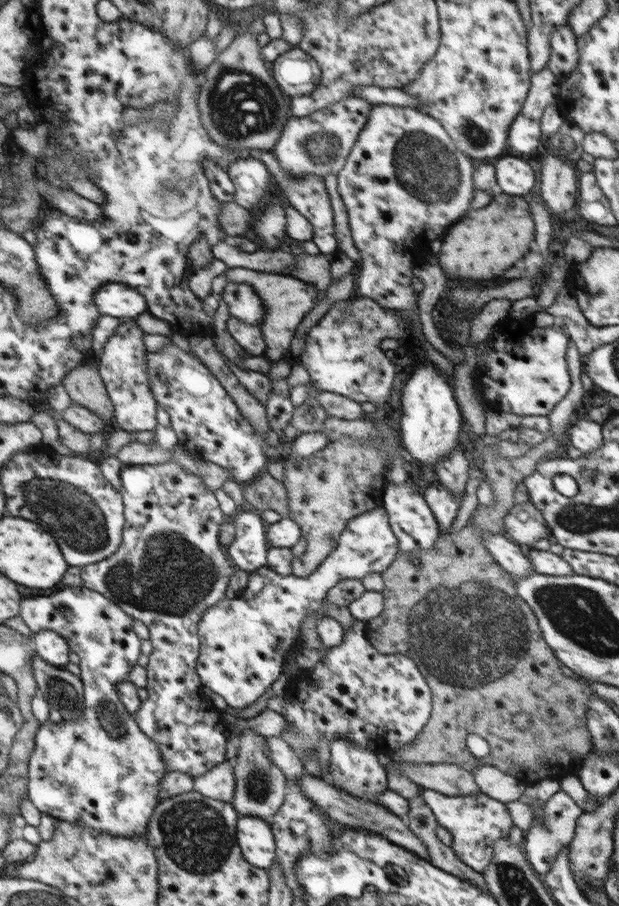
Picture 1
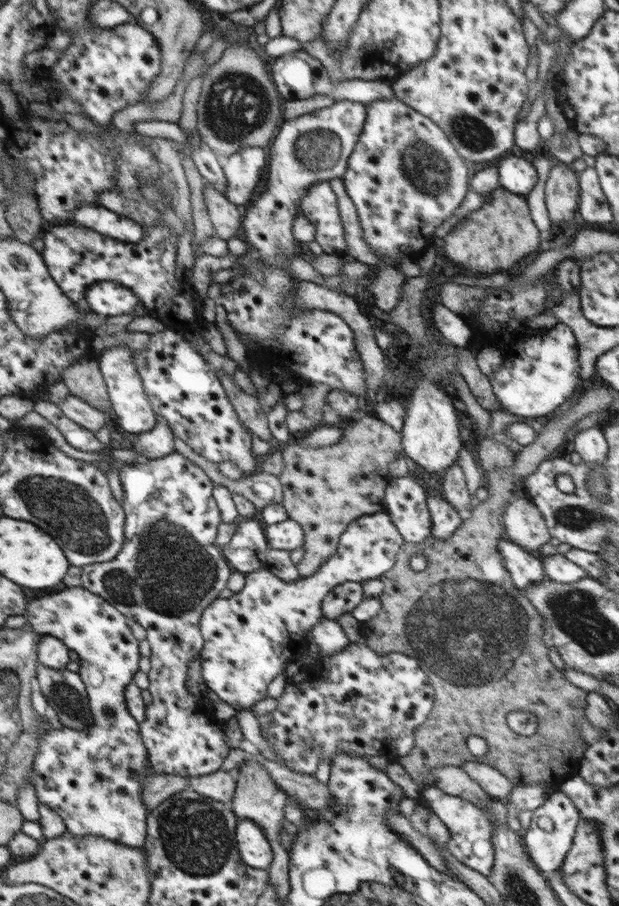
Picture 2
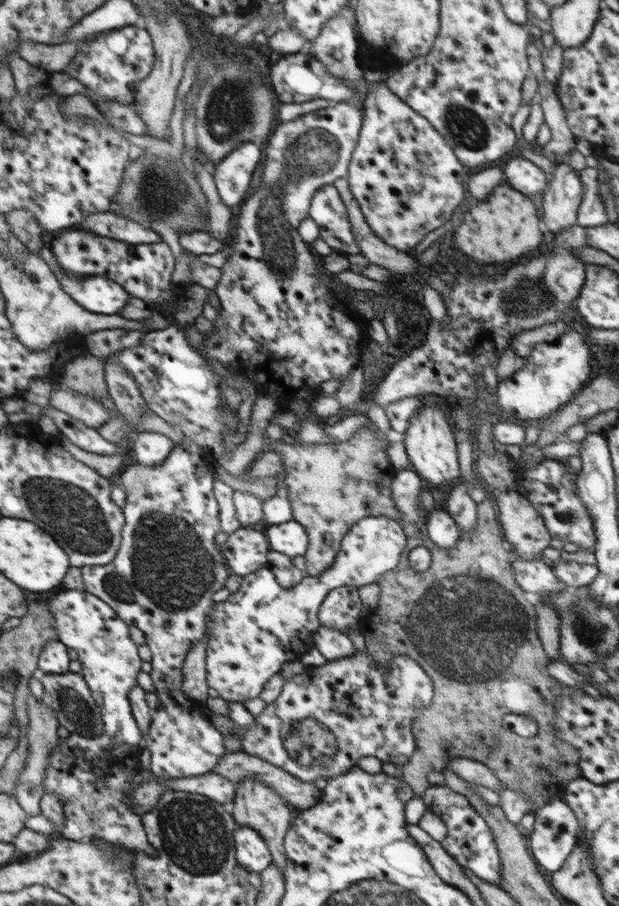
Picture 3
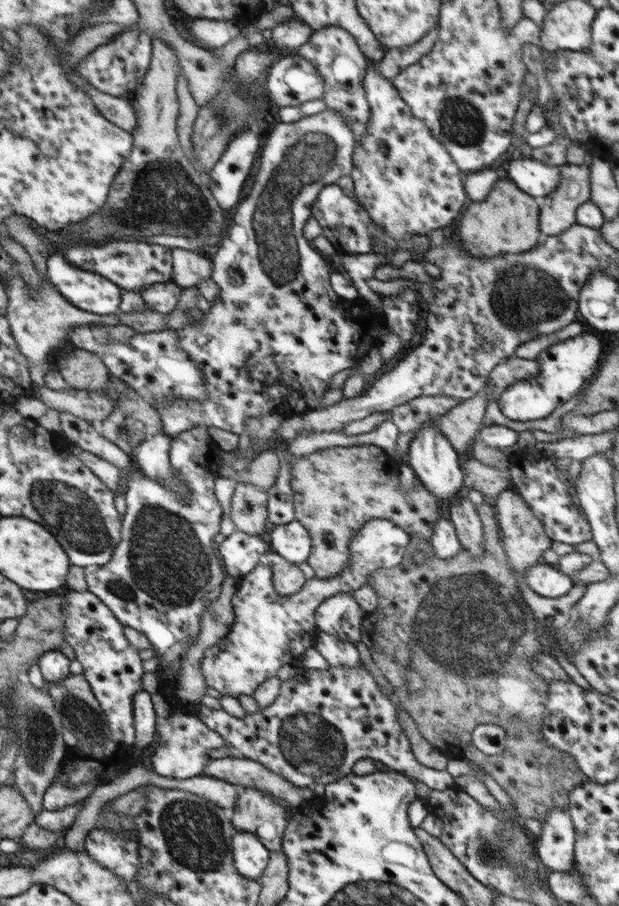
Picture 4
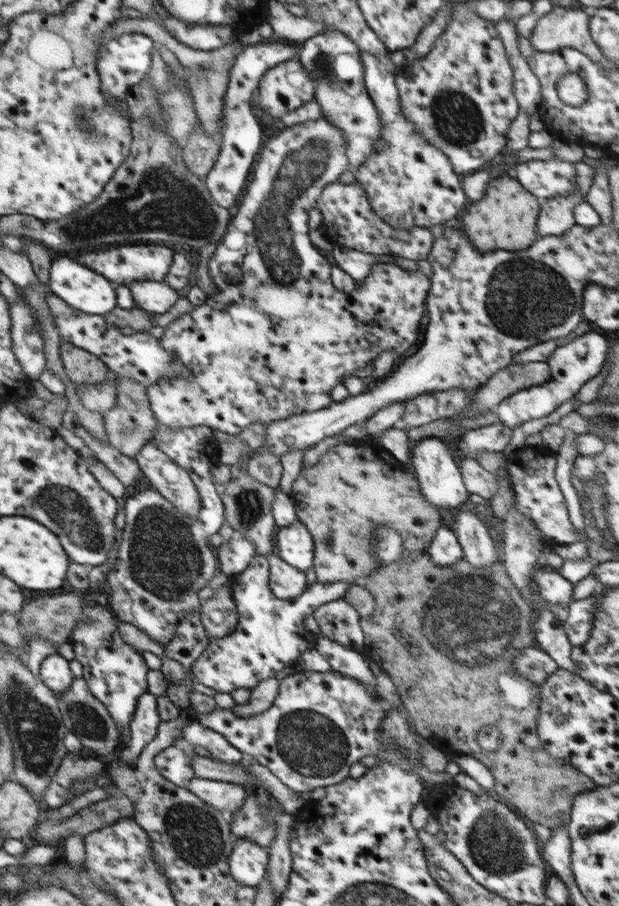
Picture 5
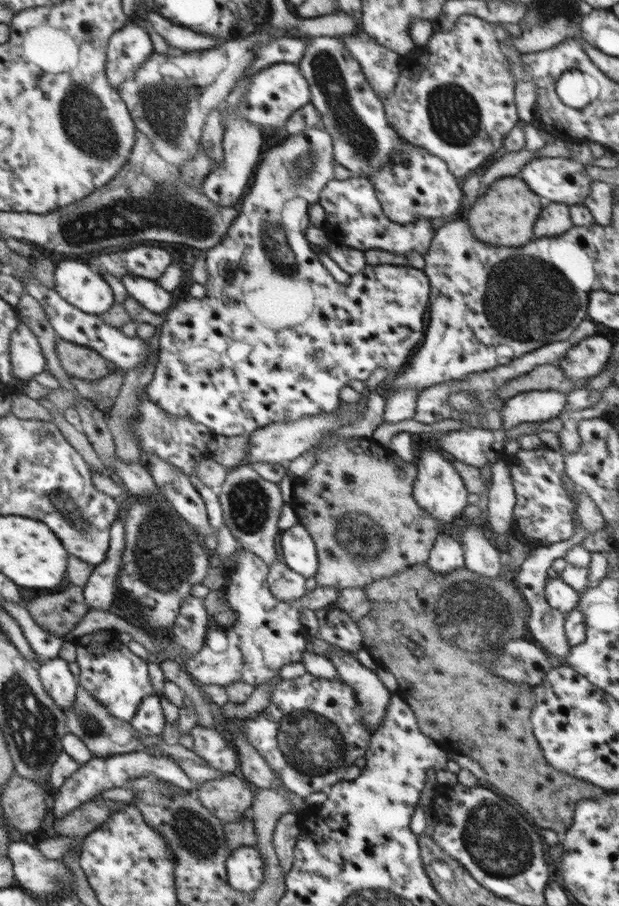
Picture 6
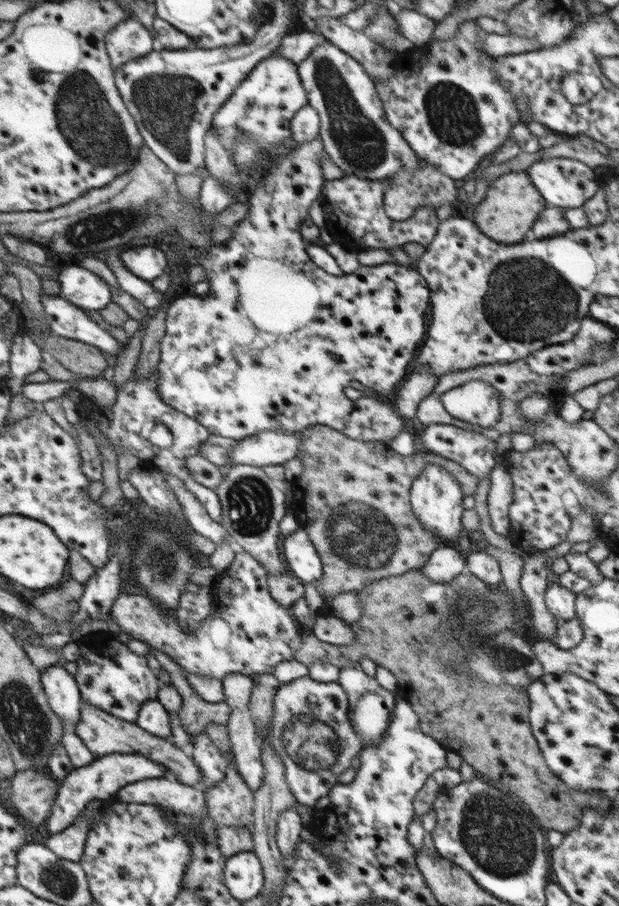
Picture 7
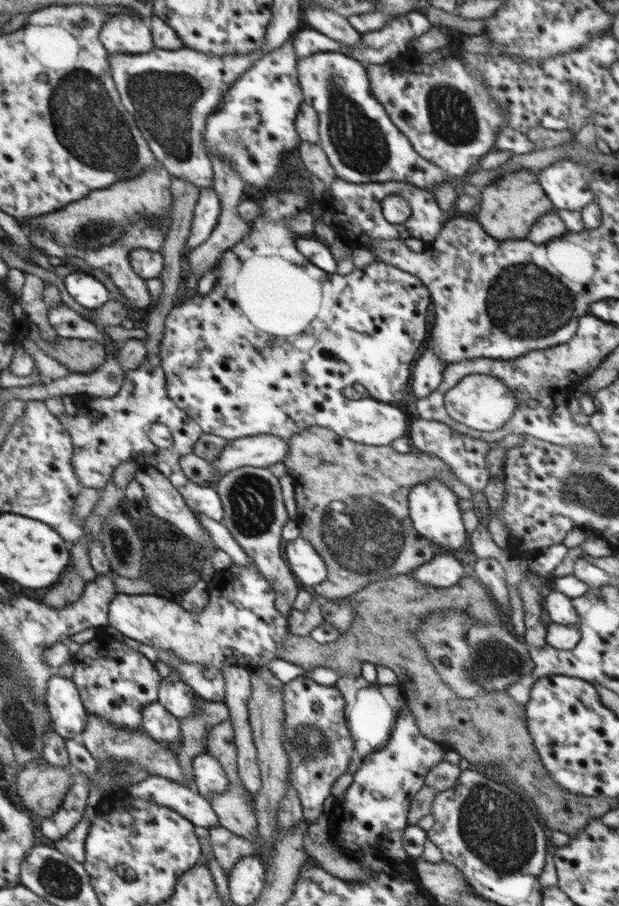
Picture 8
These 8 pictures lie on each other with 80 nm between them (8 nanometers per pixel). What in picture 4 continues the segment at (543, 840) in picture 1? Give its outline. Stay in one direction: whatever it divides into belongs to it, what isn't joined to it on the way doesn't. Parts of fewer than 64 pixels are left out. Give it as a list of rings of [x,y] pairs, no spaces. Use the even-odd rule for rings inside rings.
[[[552,808],[542,821],[542,834],[535,839],[538,858],[552,872],[571,872],[575,857],[575,826],[568,809]]]

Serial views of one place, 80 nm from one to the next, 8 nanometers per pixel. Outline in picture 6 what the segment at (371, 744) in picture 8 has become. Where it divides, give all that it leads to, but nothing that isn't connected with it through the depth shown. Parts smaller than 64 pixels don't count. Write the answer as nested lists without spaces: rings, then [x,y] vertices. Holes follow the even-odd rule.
[[[333,648],[328,658],[338,671],[338,679],[353,688],[361,708],[361,717],[367,724],[367,733],[372,736],[387,713],[392,693],[374,671],[358,661],[355,654]]]

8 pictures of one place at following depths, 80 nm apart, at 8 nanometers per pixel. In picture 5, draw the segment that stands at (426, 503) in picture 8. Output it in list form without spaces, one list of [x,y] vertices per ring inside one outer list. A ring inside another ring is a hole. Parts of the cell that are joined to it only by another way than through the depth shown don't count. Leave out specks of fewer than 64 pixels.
[[[429,436],[416,444],[414,451],[411,452],[411,460],[408,465],[420,484],[422,497],[432,507],[450,510],[450,508],[462,508],[469,504],[469,493],[463,484],[463,474],[452,457],[450,447],[438,437]]]

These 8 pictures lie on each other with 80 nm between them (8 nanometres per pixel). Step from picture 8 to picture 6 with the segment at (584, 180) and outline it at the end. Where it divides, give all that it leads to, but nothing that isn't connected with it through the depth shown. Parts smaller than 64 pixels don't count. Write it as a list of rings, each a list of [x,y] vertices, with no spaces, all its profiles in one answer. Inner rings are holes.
[[[538,158],[521,168],[522,180],[544,202],[584,204],[591,183],[585,165],[576,158]]]

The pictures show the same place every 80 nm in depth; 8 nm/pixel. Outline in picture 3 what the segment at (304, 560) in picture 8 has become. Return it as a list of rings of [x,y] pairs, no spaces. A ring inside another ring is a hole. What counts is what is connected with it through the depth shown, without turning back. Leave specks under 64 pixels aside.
[[[294,520],[270,525],[265,532],[271,551],[286,554],[290,559],[306,555],[309,539],[305,529]]]

